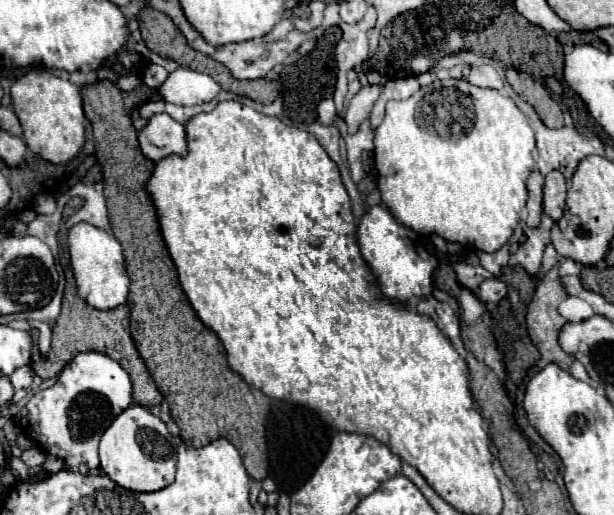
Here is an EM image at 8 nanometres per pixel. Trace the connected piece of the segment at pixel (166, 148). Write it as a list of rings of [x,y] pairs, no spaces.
[[[161,113],[153,115],[143,131],[139,131],[139,145],[145,157],[151,161],[161,161],[167,155],[187,155],[187,135],[185,125],[173,117]]]

